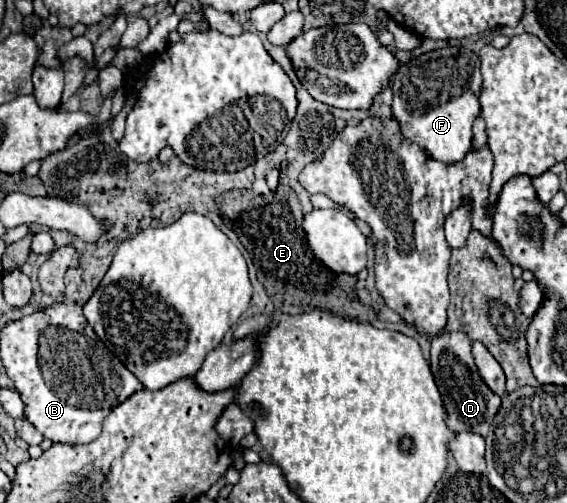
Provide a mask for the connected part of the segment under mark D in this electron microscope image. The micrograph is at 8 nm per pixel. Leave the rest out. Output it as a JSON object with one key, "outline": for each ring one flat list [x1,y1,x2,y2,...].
{"outline":[[461,333,453,335,439,335,431,341,431,371,435,377,435,383,439,387,443,407,447,411,447,425,451,431,473,431,485,435,489,431,489,425,501,405,501,397,495,395,479,377,477,367,473,363,471,355,471,341,469,337]]}

